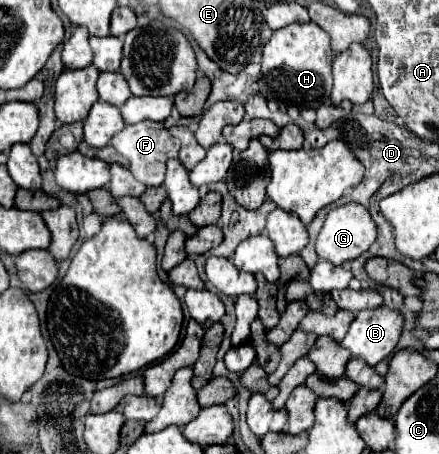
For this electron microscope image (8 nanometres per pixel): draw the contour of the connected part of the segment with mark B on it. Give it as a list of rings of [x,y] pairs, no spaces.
[[[379,307],[377,311],[361,311],[351,323],[347,335],[339,343],[351,353],[351,357],[363,359],[371,367],[391,355],[399,341],[403,327],[403,315]]]

